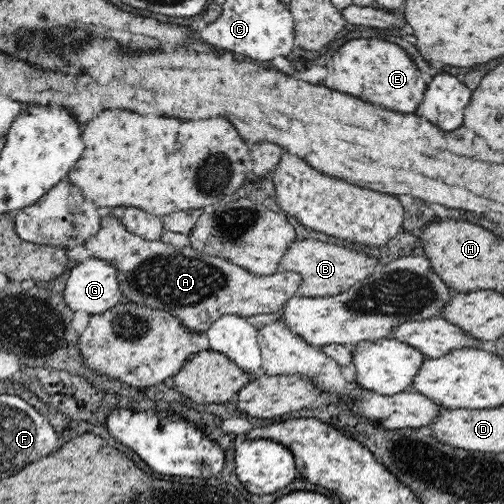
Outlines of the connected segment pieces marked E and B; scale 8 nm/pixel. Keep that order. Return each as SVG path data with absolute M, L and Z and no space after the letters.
M354 39L346 41L331 57L327 60L327 75L324 84L332 90L352 94L362 98L364 102L380 105L383 109L404 112L404 114L414 114L420 103L423 101L427 84L422 79L422 72L418 66L410 60L410 56L399 45L382 39Z
M294 240L286 250L284 257L278 262L280 270L300 274L300 286L296 288L297 296L316 298L340 294L348 290L356 282L368 278L375 272L376 258L366 254L348 250L336 244L318 240Z

